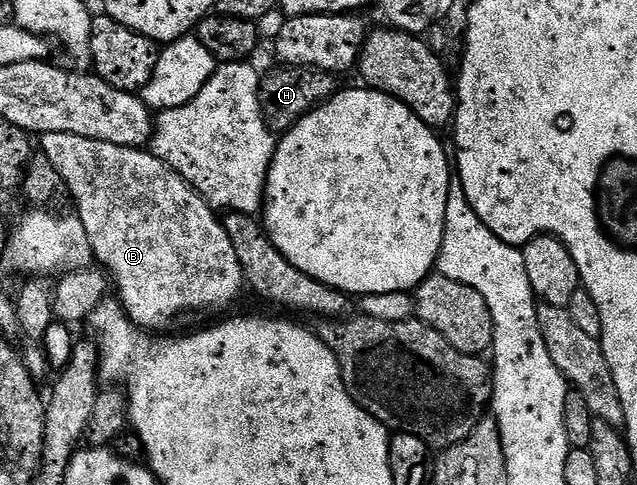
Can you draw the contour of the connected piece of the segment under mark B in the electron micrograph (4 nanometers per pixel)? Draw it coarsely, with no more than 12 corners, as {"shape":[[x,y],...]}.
{"shape":[[70,132],[58,168],[137,327],[245,289],[217,211],[144,148]]}

